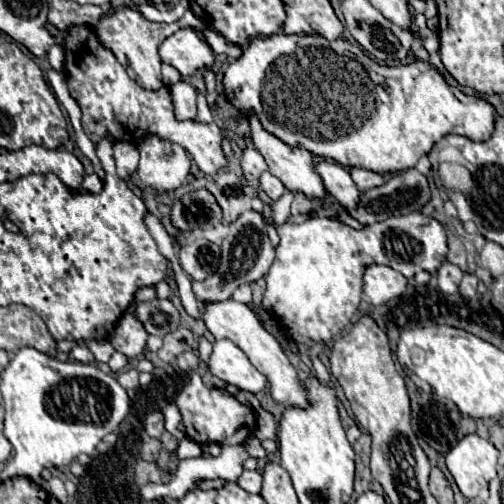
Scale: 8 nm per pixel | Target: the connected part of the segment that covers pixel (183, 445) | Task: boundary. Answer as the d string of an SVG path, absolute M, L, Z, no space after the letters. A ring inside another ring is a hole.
M184 437L182 441L178 441L176 453L178 453L178 459L188 459L188 457L200 457L202 449L196 441L192 441L190 437Z

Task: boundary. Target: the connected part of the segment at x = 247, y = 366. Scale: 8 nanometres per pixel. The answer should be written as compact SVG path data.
M230 339L214 341L214 349L208 361L212 375L224 379L230 385L248 393L258 393L266 387L266 377L248 361L244 351Z

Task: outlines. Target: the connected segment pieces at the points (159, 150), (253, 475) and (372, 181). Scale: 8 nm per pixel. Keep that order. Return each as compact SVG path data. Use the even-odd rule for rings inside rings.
M148 135L140 141L138 149L140 163L136 173L146 187L164 193L178 189L186 181L190 173L190 159L180 145Z
M244 471L238 479L238 485L244 487L248 493L260 493L262 487L262 475L258 471Z
M352 167L350 175L352 175L352 179L354 179L354 183L358 185L360 191L368 191L368 189L378 187L378 185L384 183L382 175L374 173L374 171L364 171L364 169L358 169L358 167Z

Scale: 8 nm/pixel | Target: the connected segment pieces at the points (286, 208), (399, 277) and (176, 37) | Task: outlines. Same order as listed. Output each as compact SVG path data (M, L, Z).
M286 191L274 205L272 205L272 213L274 213L274 223L280 225L290 217L290 203L292 203L294 195L290 191Z
M368 265L364 271L362 289L372 305L382 305L394 297L400 297L406 283L406 277L388 265Z
M190 27L178 29L174 35L164 39L158 53L162 63L176 67L184 77L214 65L212 49Z

